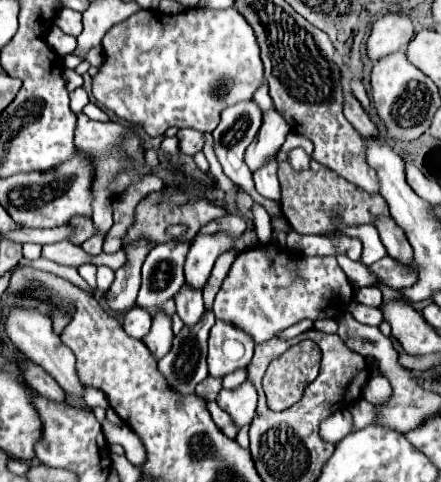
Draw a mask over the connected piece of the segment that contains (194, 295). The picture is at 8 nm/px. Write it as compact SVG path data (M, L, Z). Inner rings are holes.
M188 283L180 287L180 293L174 297L176 301L176 311L180 319L184 319L184 325L196 325L196 321L204 313L204 303L202 303L202 291L200 289L188 289Z

